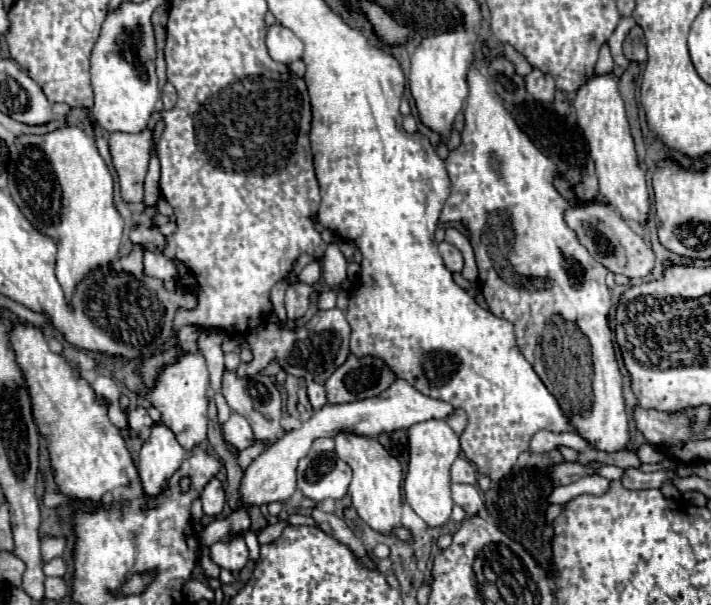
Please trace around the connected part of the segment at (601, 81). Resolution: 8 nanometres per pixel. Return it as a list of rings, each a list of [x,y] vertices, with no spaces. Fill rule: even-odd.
[[[608,73],[590,79],[582,85],[574,99],[574,109],[578,113],[578,125],[588,143],[590,159],[596,165],[596,175],[600,183],[600,195],[626,219],[646,225],[650,213],[650,195],[646,187],[646,175],[638,165],[638,155],[634,151],[634,141],[628,129],[628,119],[624,111],[624,101],[618,93],[618,77]]]

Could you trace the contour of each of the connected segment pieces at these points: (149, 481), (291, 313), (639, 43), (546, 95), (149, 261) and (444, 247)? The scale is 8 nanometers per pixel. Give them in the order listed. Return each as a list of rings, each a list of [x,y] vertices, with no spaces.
[[[156,423],[140,449],[138,473],[144,485],[144,493],[158,495],[162,489],[166,489],[168,479],[174,471],[180,469],[184,457],[186,451],[176,441],[174,433],[166,425]]]
[[[292,283],[286,291],[286,299],[284,299],[284,305],[286,305],[286,311],[288,311],[288,319],[298,319],[302,317],[308,307],[310,307],[310,295],[314,293],[314,287],[312,285],[306,285],[306,283]]]
[[[634,27],[624,39],[624,57],[630,61],[646,61],[646,39],[642,27]]]
[[[532,69],[526,77],[526,91],[540,103],[552,103],[556,85],[548,73],[542,73],[540,69]]]
[[[146,251],[144,253],[144,269],[146,269],[148,277],[156,277],[162,281],[176,281],[176,267],[164,255]]]
[[[442,241],[442,243],[438,245],[438,249],[440,249],[440,255],[442,255],[442,259],[444,259],[444,265],[446,265],[452,273],[454,273],[454,271],[462,271],[464,259],[462,259],[460,249],[456,249],[454,245],[450,245],[450,243],[446,243],[446,241]]]

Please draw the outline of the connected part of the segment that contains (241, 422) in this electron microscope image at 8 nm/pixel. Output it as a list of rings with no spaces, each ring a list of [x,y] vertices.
[[[232,413],[232,415],[230,415],[230,419],[222,425],[222,433],[224,433],[224,439],[226,439],[232,447],[236,447],[238,451],[250,447],[250,445],[256,441],[256,439],[252,437],[252,429],[250,429],[248,421],[246,421],[242,415],[238,415],[238,413]]]

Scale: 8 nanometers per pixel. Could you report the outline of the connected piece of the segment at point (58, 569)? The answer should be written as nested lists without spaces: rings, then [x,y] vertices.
[[[52,559],[50,563],[44,563],[44,573],[48,577],[64,577],[66,563],[62,559]]]

